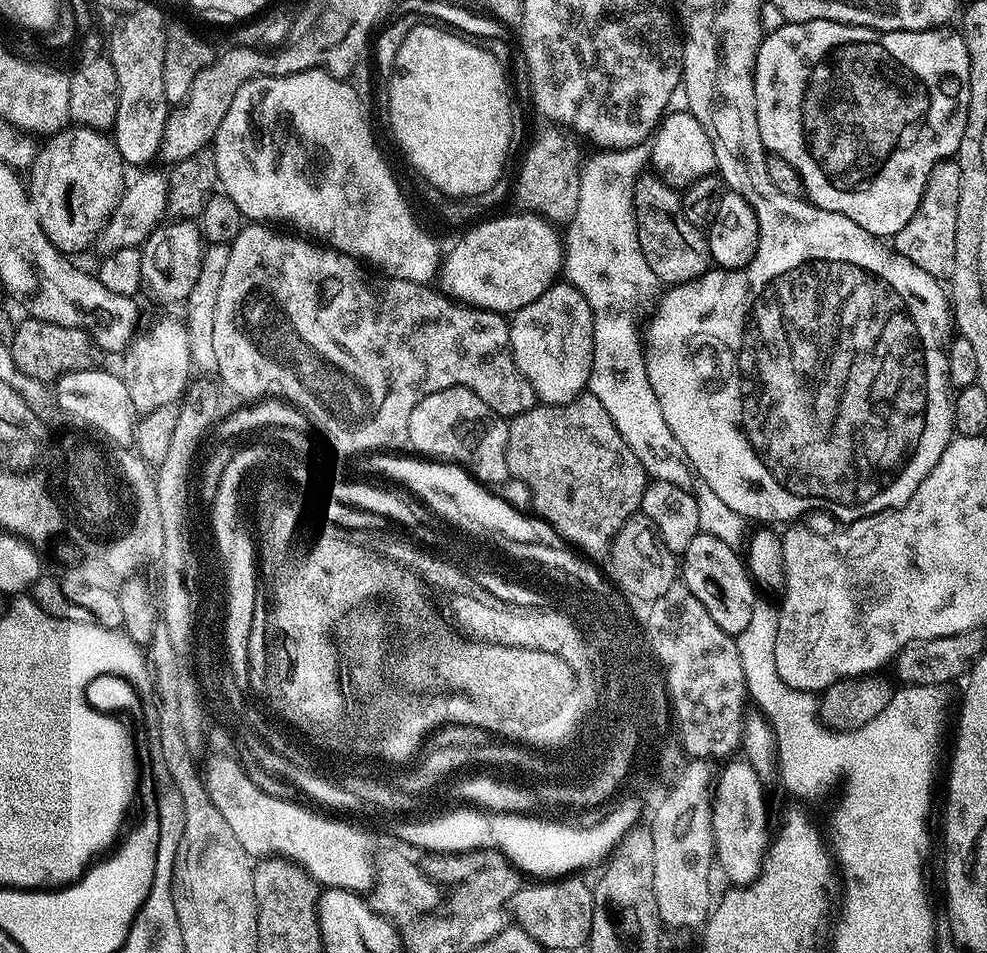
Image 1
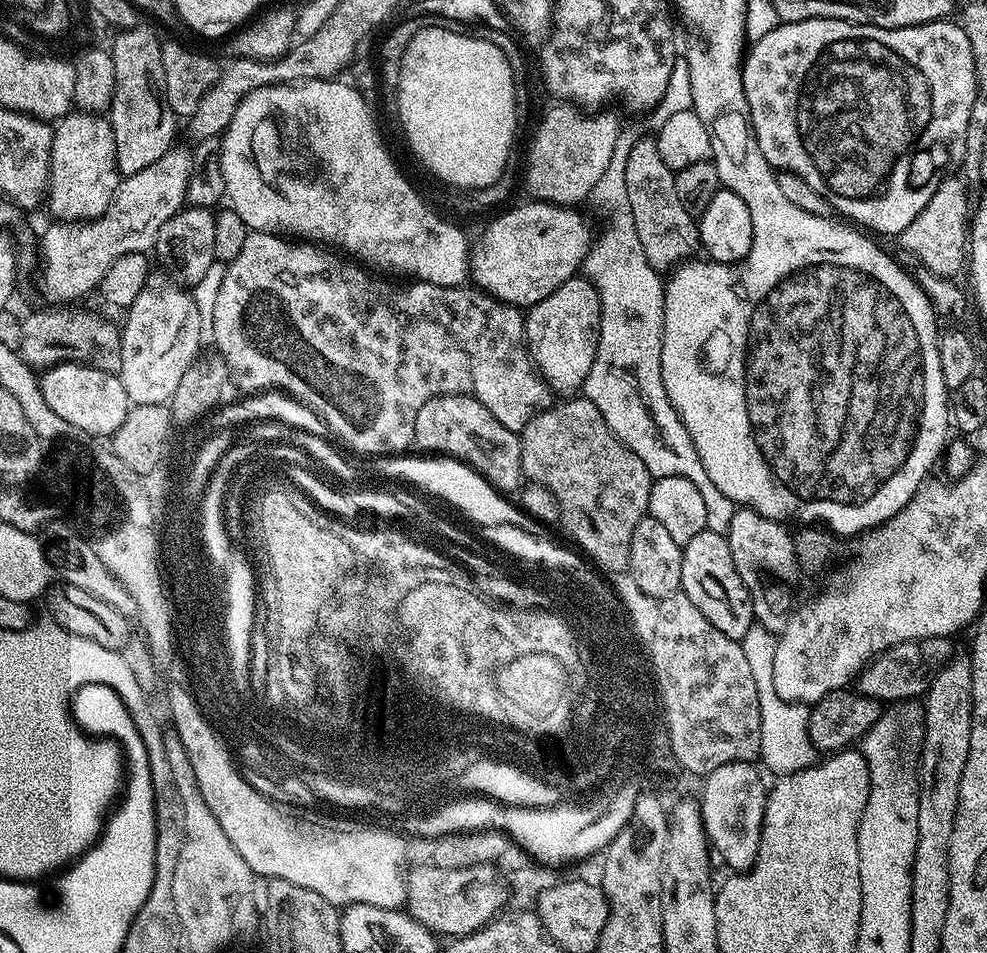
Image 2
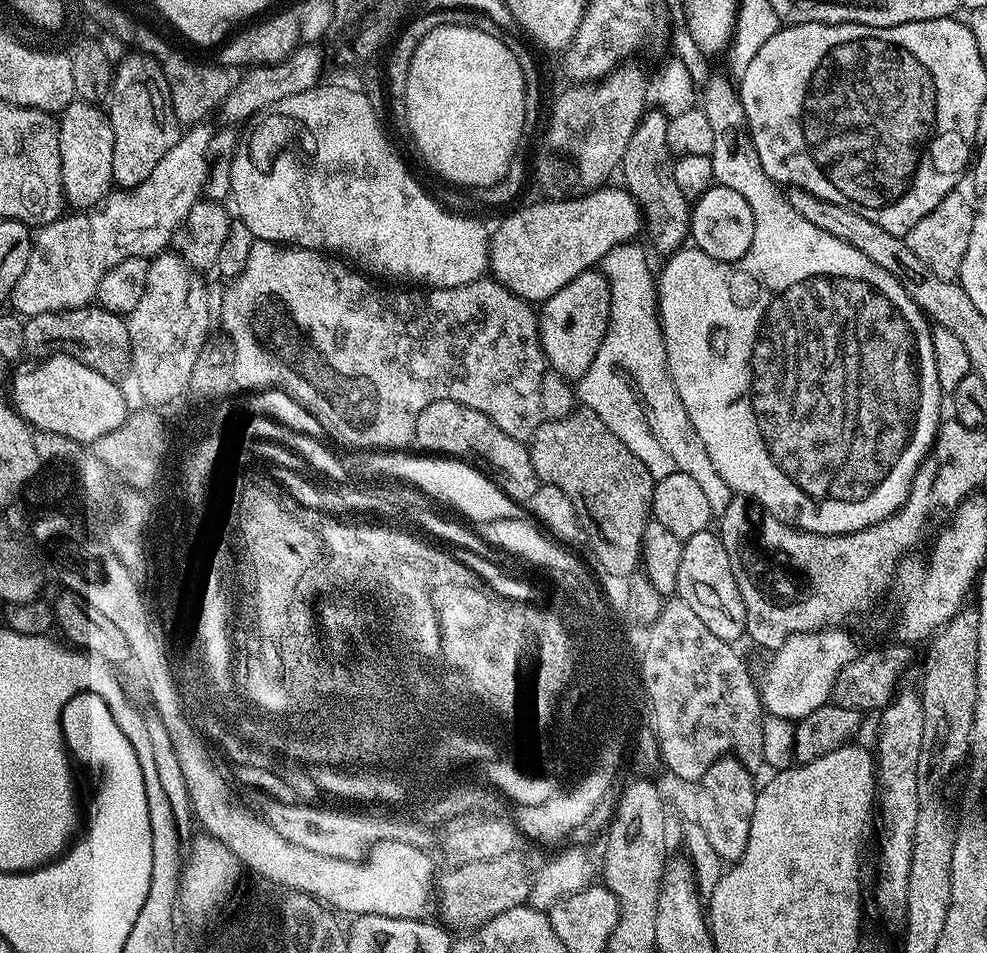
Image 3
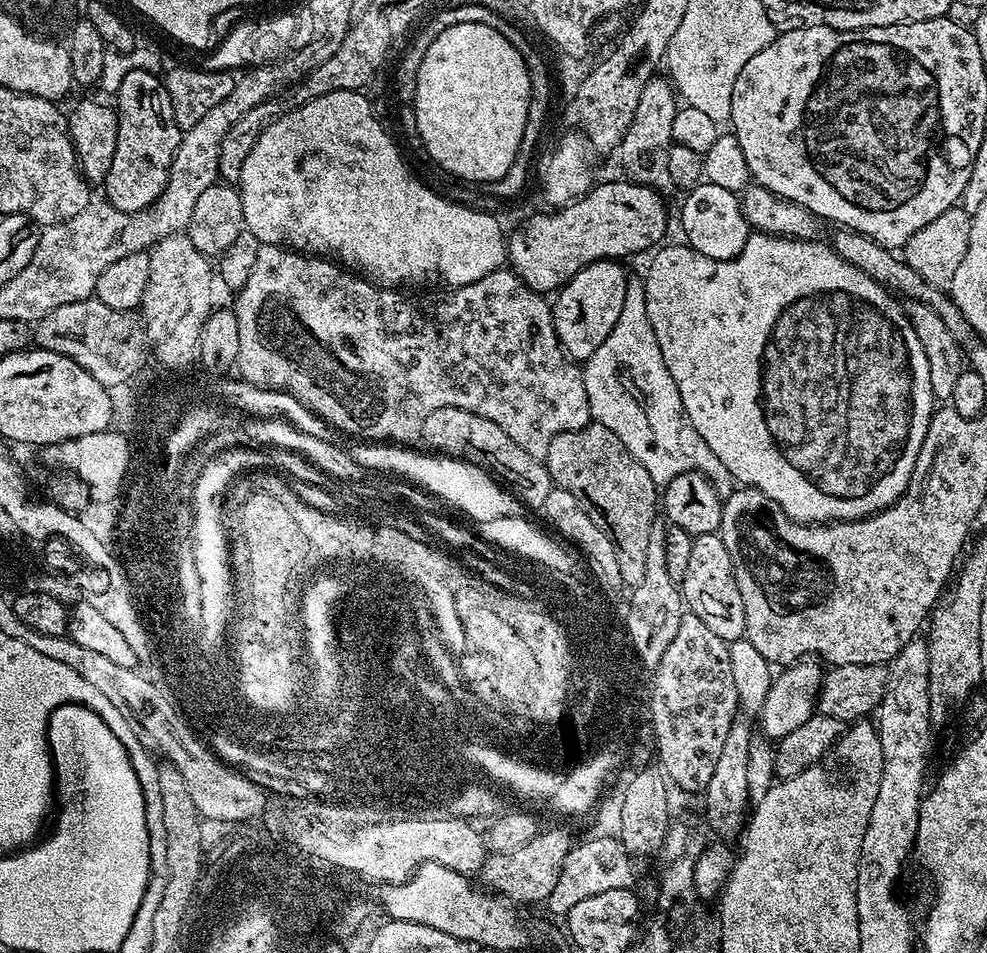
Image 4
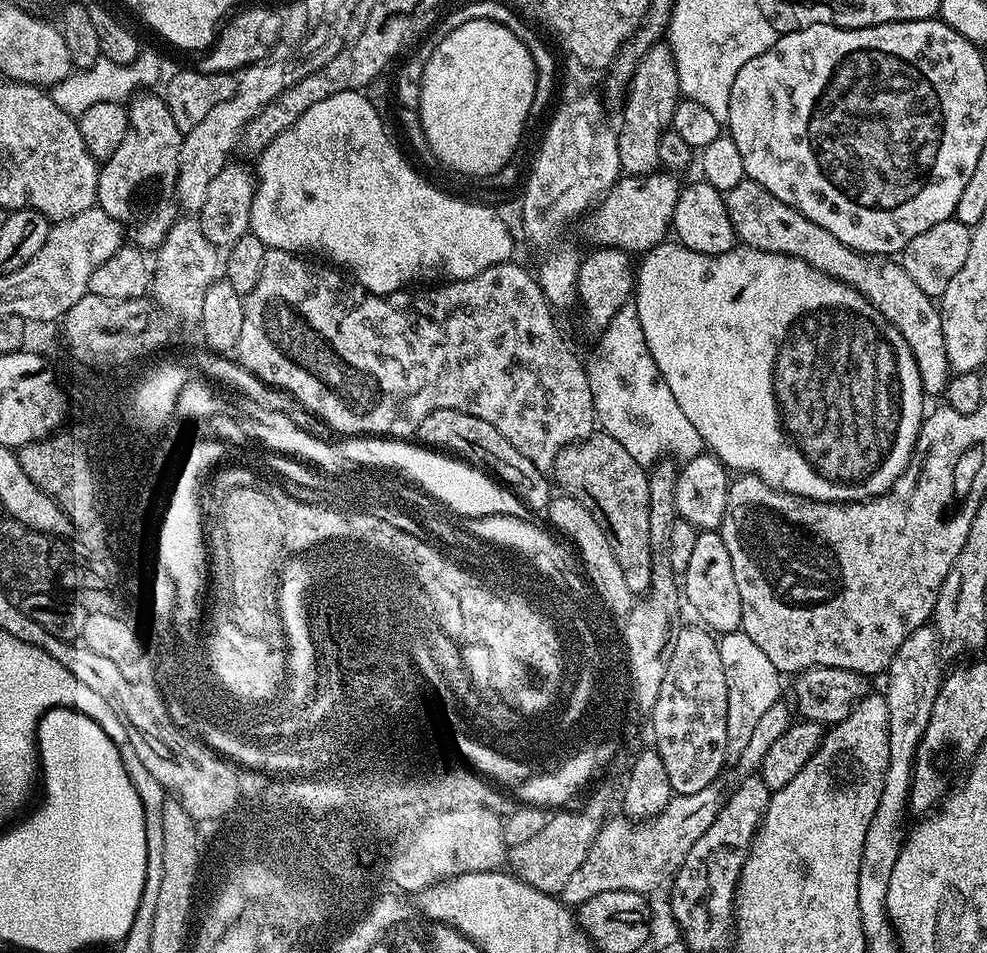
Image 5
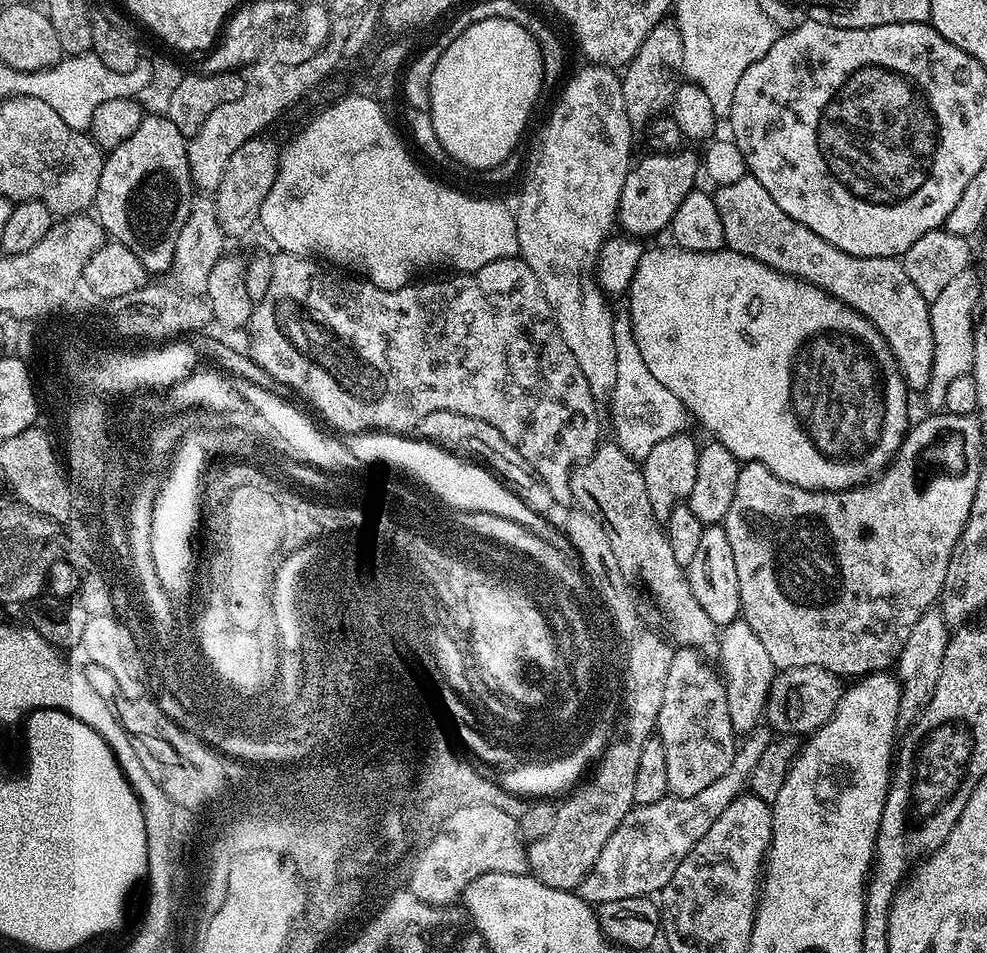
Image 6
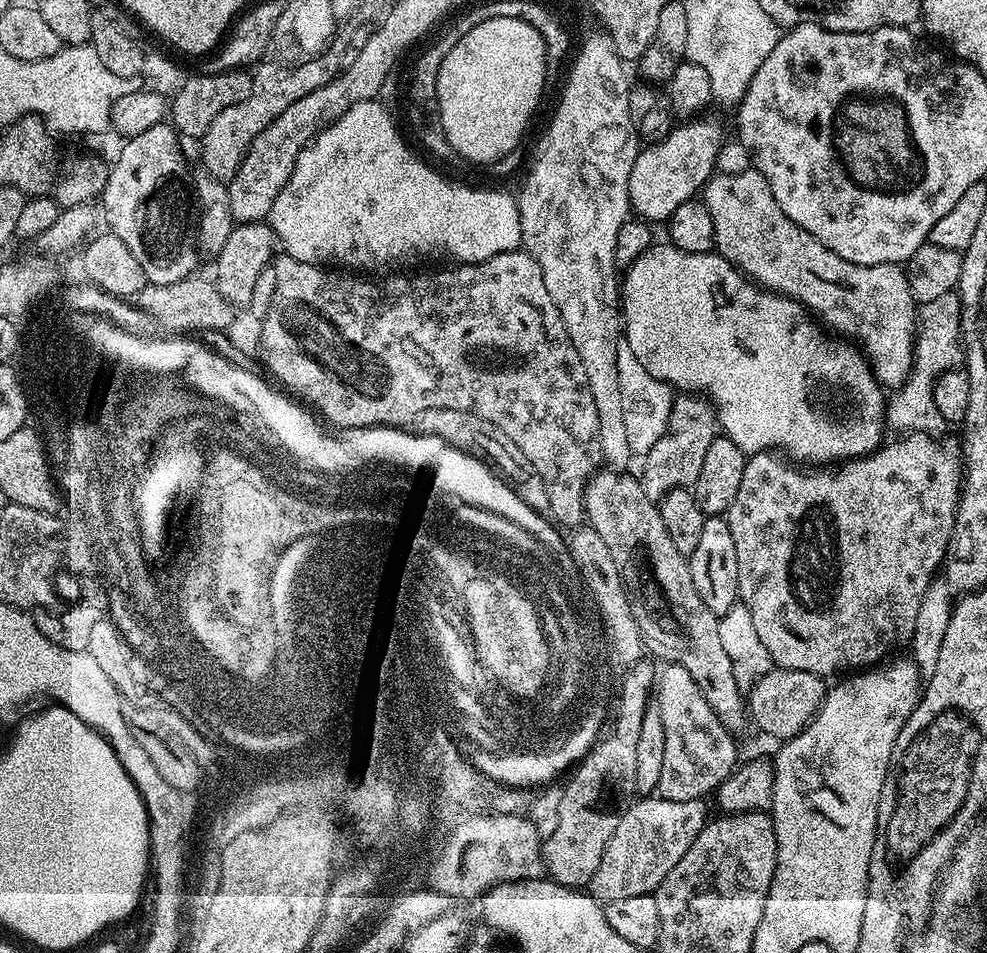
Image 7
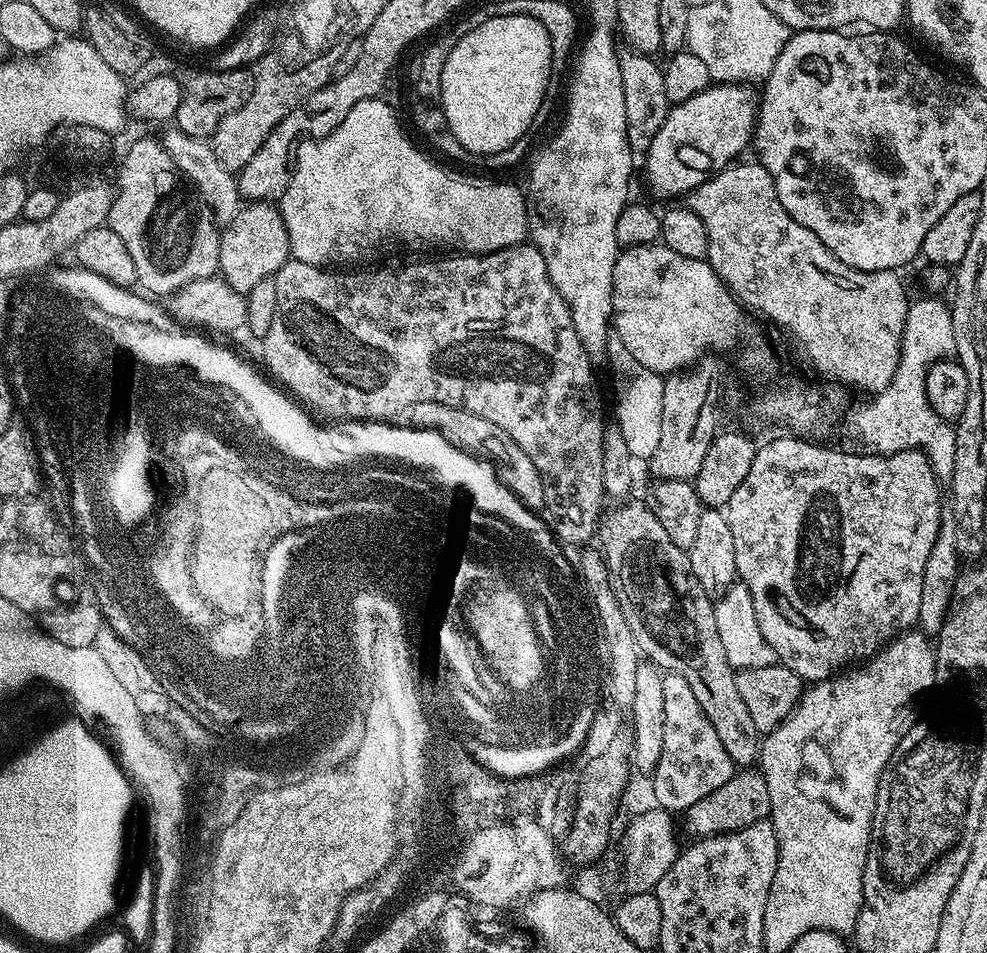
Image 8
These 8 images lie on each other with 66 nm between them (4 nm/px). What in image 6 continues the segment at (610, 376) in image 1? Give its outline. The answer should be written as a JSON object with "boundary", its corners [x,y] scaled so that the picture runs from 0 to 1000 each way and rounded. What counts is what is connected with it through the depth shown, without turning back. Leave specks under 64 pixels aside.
{"boundary":[[[628,329],[620,337],[622,342],[622,367],[624,368],[624,383],[626,384],[626,397],[622,401],[622,409],[618,417],[620,424],[620,453],[623,465],[634,477],[641,483],[650,485],[663,468],[667,468],[669,462],[674,462],[680,458],[686,458],[688,453],[694,452],[693,440],[695,433],[693,423],[667,397],[659,392],[655,380],[644,362],[644,356],[640,349],[640,337],[635,331]]]}

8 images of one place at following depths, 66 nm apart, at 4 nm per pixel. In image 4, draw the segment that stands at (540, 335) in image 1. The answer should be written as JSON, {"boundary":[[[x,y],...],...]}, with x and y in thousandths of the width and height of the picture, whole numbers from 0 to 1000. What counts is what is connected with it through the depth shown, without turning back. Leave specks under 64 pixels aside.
{"boundary":[[[628,273],[598,275],[598,279],[586,283],[586,288],[575,293],[558,316],[559,337],[565,359],[571,364],[573,373],[585,380],[595,380],[599,376],[602,367],[614,359],[614,350],[622,346],[626,329],[630,329],[630,317],[634,315],[638,293],[630,278]]]}

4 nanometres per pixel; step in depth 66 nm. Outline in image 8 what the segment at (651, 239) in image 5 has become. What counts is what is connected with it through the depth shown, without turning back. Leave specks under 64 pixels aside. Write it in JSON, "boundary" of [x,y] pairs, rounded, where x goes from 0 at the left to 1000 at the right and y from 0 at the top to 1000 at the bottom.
{"boundary":[[[722,87],[715,94],[695,103],[695,107],[680,110],[677,123],[669,135],[656,148],[657,161],[652,164],[652,180],[657,184],[657,197],[665,206],[677,210],[680,206],[696,207],[698,201],[705,200],[711,191],[720,185],[726,185],[733,176],[739,175],[762,150],[762,140],[766,132],[766,114],[768,97],[757,87]]]}

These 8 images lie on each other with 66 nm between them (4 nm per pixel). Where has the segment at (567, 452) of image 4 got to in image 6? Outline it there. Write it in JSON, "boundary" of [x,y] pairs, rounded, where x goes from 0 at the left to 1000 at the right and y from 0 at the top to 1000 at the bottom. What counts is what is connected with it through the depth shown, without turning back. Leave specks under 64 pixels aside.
{"boundary":[[[609,465],[603,476],[591,487],[585,487],[580,495],[580,523],[591,536],[611,545],[626,572],[624,584],[628,587],[628,592],[640,594],[643,600],[648,600],[649,614],[661,620],[661,634],[669,650],[668,662],[686,681],[699,680],[713,690],[728,689],[727,656],[719,653],[715,640],[707,636],[707,627],[703,627],[703,619],[699,619],[694,593],[683,586],[674,555],[663,535],[659,535],[649,488],[634,477],[627,466]]]}

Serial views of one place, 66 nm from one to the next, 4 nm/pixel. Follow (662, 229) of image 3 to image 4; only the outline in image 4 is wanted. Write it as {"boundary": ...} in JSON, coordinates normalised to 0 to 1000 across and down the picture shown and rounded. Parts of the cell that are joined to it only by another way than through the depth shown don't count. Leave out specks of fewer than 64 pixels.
{"boundary":[[[663,82],[655,86],[655,94],[650,94],[650,103],[646,103],[646,115],[642,115],[642,124],[628,146],[626,165],[628,176],[633,186],[642,193],[663,197],[673,204],[682,196],[679,179],[677,156],[681,154],[681,137],[683,136],[683,120],[687,112],[687,101],[682,89],[676,83]]]}

